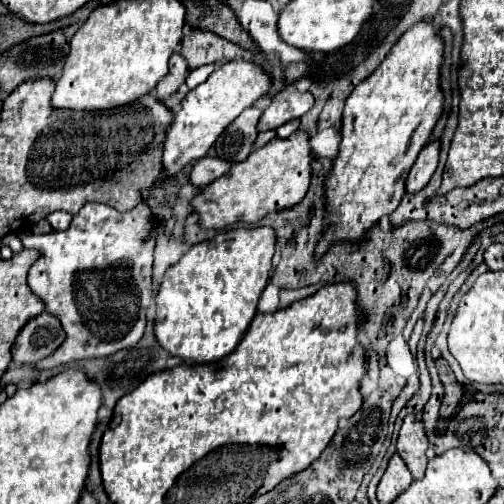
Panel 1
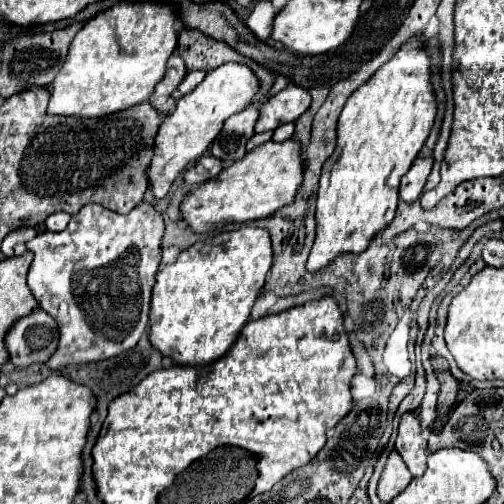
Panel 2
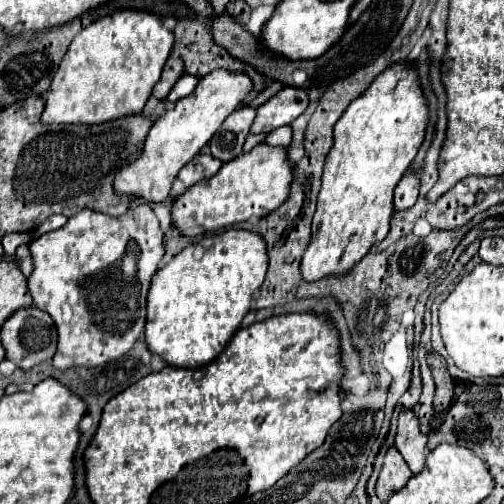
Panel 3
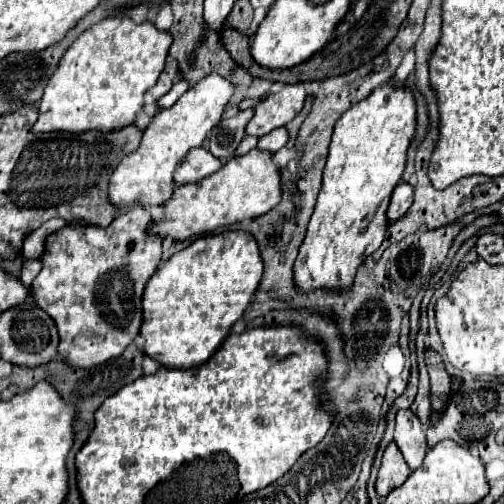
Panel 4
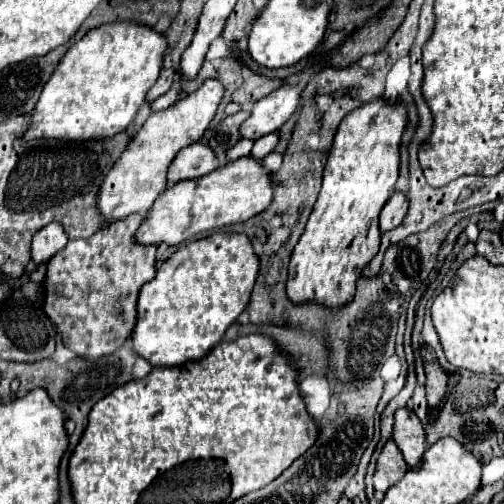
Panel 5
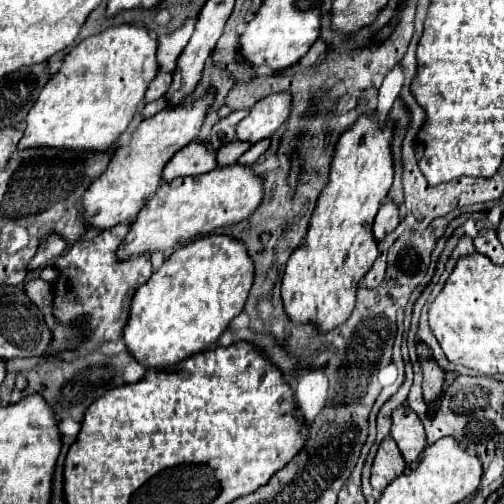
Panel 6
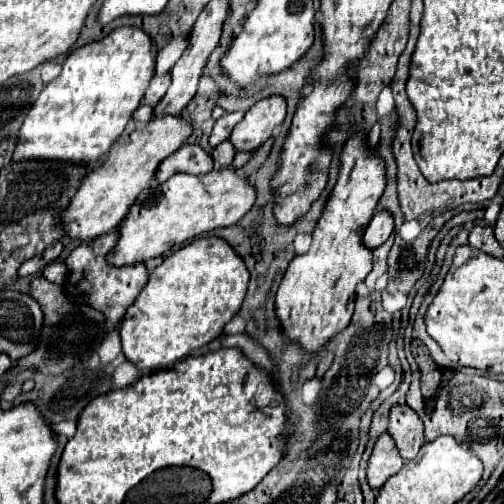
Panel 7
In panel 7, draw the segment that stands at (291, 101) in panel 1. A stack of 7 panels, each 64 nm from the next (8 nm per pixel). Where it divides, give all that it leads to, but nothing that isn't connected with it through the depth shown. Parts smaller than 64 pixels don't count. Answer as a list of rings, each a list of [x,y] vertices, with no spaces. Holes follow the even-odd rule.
[[[268,96],[256,102],[232,130],[232,144],[238,150],[252,150],[262,146],[286,118],[286,98]]]

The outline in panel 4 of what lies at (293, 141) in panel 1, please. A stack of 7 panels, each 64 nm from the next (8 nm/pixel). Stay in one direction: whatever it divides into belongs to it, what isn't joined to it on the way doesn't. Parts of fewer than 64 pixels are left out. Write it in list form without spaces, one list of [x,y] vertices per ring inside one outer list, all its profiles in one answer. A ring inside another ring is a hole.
[[[252,148],[244,156],[234,156],[218,172],[202,178],[194,184],[184,184],[174,190],[174,196],[164,204],[166,214],[162,220],[152,224],[152,232],[160,236],[172,236],[174,240],[188,240],[204,232],[218,230],[242,222],[246,218],[258,218],[282,200],[282,178],[280,168],[272,160],[272,152]]]

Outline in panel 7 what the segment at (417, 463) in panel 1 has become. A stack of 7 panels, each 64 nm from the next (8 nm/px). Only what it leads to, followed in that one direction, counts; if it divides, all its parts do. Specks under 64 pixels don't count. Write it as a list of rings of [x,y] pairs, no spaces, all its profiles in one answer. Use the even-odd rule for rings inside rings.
[[[394,406],[390,410],[388,434],[394,438],[400,456],[406,460],[412,460],[426,442],[422,420],[410,406]]]

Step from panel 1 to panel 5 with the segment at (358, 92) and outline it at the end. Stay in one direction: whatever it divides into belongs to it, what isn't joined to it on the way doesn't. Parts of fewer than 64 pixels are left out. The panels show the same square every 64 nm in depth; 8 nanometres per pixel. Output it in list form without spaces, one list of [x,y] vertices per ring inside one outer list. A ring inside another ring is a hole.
[[[384,96],[372,100],[372,104],[362,104],[360,108],[356,108],[356,112],[350,112],[350,116],[344,116],[344,120],[340,122],[324,168],[324,182],[318,200],[308,218],[302,238],[298,240],[292,252],[286,284],[290,300],[294,302],[318,300],[330,308],[340,308],[352,300],[358,276],[380,248],[382,238],[380,212],[388,198],[394,194],[394,184],[400,174],[400,144],[406,126],[408,126],[406,104],[398,100],[388,100]]]

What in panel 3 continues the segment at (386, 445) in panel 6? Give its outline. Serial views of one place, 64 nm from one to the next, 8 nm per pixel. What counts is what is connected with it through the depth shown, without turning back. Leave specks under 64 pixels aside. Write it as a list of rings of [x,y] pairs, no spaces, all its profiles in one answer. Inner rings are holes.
[[[390,448],[386,458],[384,458],[384,466],[380,472],[380,478],[376,482],[376,494],[382,502],[388,500],[388,496],[392,496],[392,492],[398,492],[400,488],[404,488],[404,484],[412,478],[412,472],[408,468],[408,464],[404,462],[402,454],[396,448]]]

